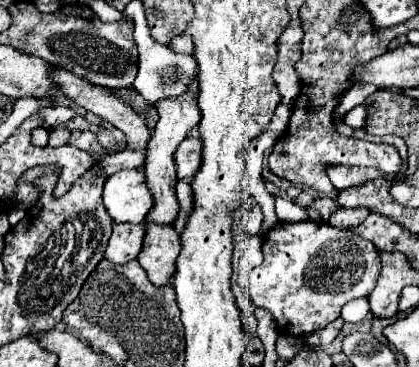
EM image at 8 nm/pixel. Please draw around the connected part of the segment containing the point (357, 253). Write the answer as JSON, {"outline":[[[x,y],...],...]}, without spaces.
{"outline":[[[279,222],[263,242],[263,264],[251,272],[251,298],[255,306],[273,314],[281,334],[307,336],[341,316],[345,302],[369,296],[381,272],[375,244],[351,230],[329,224]]]}

